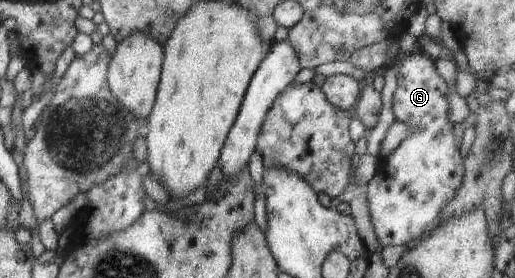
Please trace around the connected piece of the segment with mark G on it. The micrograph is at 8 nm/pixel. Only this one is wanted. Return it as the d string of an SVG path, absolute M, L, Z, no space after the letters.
M400 53L395 64L397 87L393 95L392 109L395 120L409 126L409 136L379 163L375 176L367 185L367 206L380 248L407 245L421 239L443 212L443 206L457 194L464 177L464 159L456 146L453 133L456 124L449 118L449 92L447 82L441 78L434 61L421 54Z

